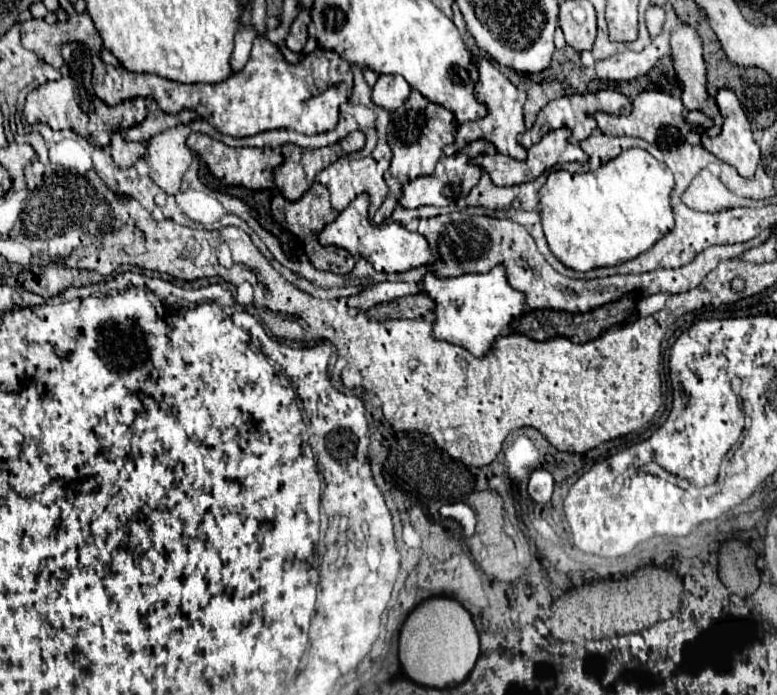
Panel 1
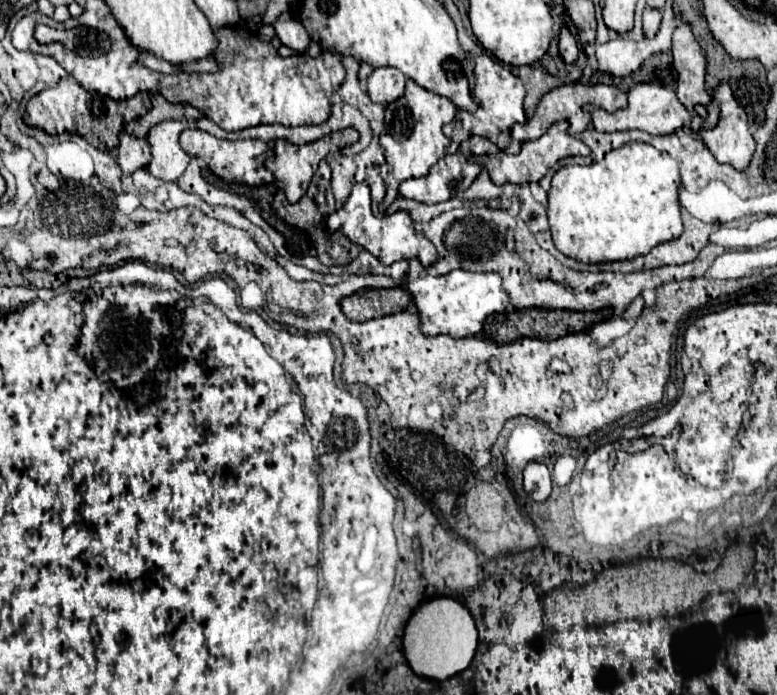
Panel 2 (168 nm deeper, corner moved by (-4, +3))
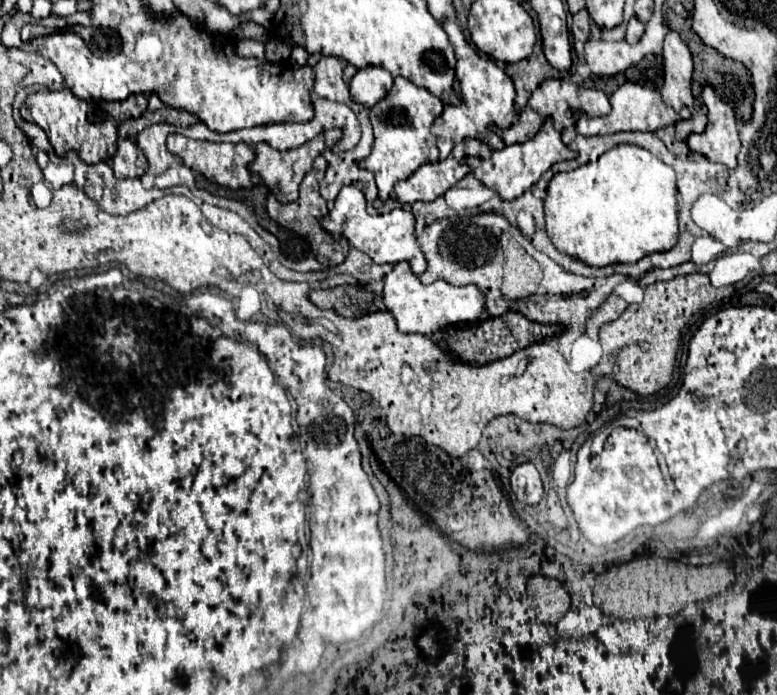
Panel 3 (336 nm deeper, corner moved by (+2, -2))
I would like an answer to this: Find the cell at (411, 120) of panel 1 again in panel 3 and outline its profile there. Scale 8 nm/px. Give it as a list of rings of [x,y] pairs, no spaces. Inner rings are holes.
[[[396,77],[392,91],[370,109],[370,123],[374,129],[374,145],[364,159],[364,167],[374,173],[380,201],[386,201],[400,179],[408,179],[420,165],[438,161],[436,137],[430,133],[432,121],[442,113],[444,105],[430,91],[416,87],[404,77]]]

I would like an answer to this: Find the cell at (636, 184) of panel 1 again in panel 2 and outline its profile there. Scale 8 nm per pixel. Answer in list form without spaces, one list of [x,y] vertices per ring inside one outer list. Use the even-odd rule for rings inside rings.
[[[628,142],[612,150],[606,158],[590,166],[564,166],[552,178],[548,192],[548,224],[554,246],[568,258],[586,264],[632,260],[650,252],[654,246],[682,234],[678,206],[678,164],[666,154],[644,142]]]

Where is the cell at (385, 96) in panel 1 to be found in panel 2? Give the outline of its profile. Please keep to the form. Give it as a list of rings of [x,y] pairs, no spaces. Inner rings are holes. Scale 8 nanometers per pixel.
[[[392,66],[376,68],[368,78],[368,96],[372,102],[390,104],[402,98],[406,82],[408,78],[398,68],[392,68]]]

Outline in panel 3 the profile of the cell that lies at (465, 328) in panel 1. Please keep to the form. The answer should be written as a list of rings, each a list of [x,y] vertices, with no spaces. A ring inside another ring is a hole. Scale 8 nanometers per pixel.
[[[406,261],[396,263],[394,269],[388,275],[384,275],[382,281],[384,281],[384,291],[382,291],[384,305],[394,315],[396,325],[402,333],[432,335],[458,321],[466,321],[466,323],[478,321],[478,317],[484,311],[484,297],[476,285],[454,287],[446,281],[434,281],[430,285],[424,285],[412,273],[412,269]]]

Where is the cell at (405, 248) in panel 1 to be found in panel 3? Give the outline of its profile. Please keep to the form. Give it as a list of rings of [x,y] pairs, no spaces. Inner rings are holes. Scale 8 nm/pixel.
[[[352,185],[342,187],[340,195],[336,197],[334,209],[322,219],[322,227],[332,233],[332,235],[344,235],[350,245],[354,245],[356,249],[364,251],[366,255],[370,255],[376,263],[400,263],[400,261],[408,261],[412,271],[416,275],[426,271],[426,259],[424,253],[420,251],[420,245],[416,241],[414,235],[414,215],[406,209],[394,209],[386,215],[370,215],[366,211],[366,199],[364,193]]]

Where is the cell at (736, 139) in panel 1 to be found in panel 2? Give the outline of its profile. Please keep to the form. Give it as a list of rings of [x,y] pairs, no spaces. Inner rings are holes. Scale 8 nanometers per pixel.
[[[720,84],[714,92],[714,100],[720,106],[720,122],[716,128],[712,130],[700,130],[700,136],[710,152],[714,154],[714,158],[722,164],[730,164],[736,170],[746,170],[746,166],[750,164],[750,158],[754,156],[756,150],[756,142],[748,130],[748,116],[744,112],[744,108],[736,102],[736,98],[732,96],[732,90],[728,84]]]

